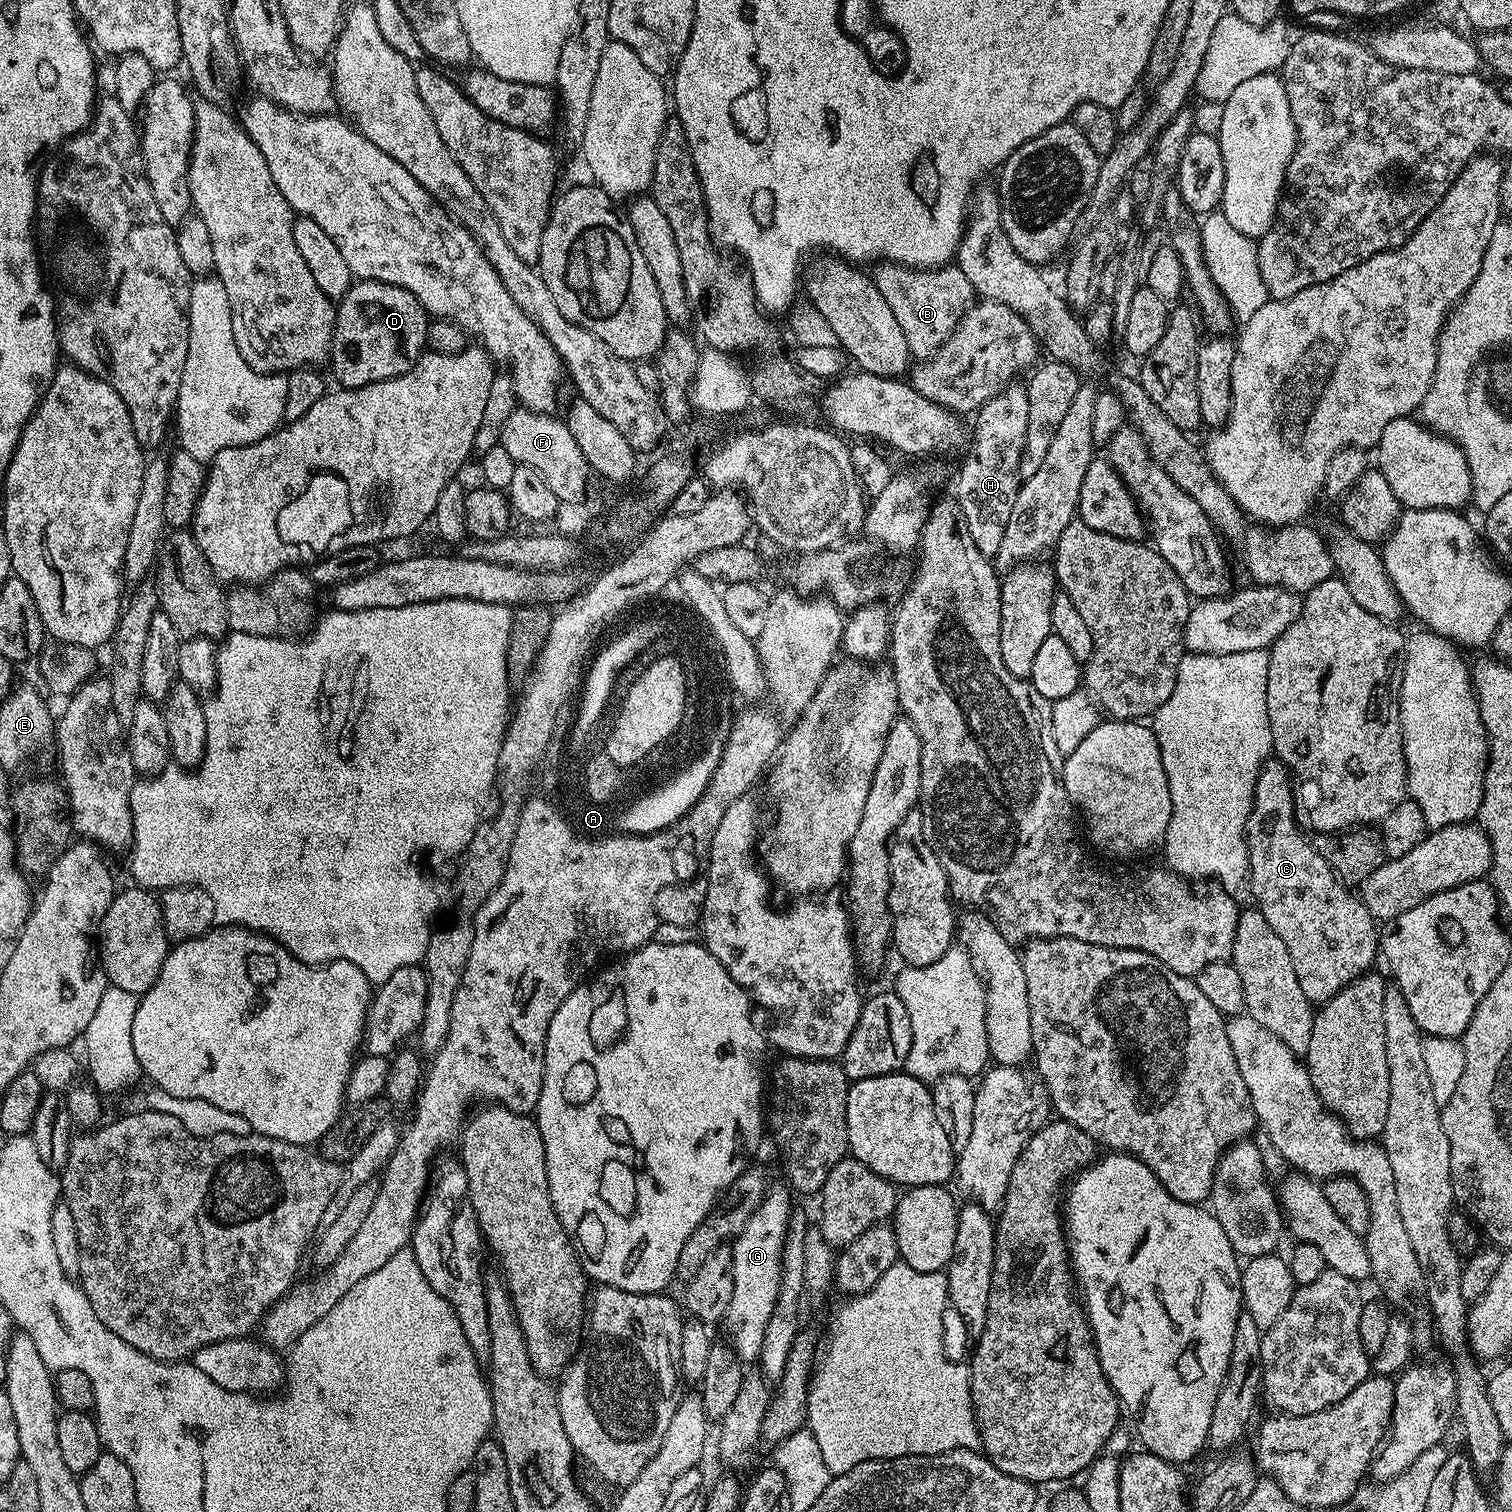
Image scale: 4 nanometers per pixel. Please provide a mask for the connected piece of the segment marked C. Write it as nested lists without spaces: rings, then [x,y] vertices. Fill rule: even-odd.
[[[1269,758],[1260,768],[1250,818],[1244,827],[1248,870],[1255,907],[1270,922],[1274,934],[1286,942],[1302,994],[1313,1006],[1319,1006],[1375,965],[1380,938],[1378,922],[1359,895],[1348,893],[1351,891],[1328,865],[1323,851],[1300,833],[1291,779],[1288,765],[1281,760]]]

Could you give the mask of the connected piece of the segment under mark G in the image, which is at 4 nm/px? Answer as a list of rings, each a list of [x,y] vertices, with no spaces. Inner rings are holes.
[[[771,1187],[758,1210],[750,1216],[746,1226],[731,1241],[734,1294],[730,1306],[722,1317],[728,1331],[727,1343],[741,1361],[755,1363],[764,1344],[765,1332],[776,1310],[783,1272],[784,1242],[791,1224],[792,1204],[789,1194],[782,1188]]]

